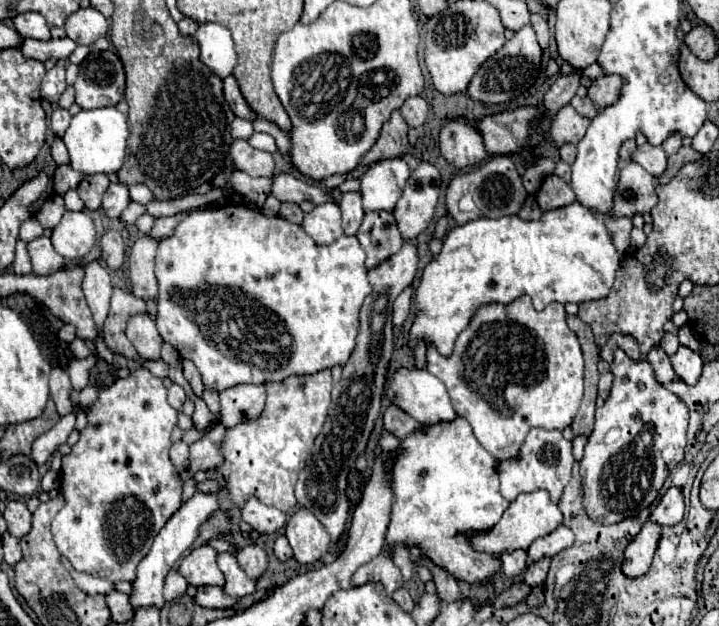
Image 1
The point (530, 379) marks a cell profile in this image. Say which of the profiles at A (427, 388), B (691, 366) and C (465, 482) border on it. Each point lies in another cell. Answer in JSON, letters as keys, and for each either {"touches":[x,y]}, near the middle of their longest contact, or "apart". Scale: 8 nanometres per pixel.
{"A":{"touches":[446,389]},"B":"apart","C":{"touches":[476,438]}}

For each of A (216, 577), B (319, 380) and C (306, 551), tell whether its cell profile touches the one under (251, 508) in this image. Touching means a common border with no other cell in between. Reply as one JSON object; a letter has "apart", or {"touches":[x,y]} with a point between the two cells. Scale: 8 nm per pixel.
{"A":"apart","B":{"touches":[264,504]},"C":{"touches":[284,523]}}

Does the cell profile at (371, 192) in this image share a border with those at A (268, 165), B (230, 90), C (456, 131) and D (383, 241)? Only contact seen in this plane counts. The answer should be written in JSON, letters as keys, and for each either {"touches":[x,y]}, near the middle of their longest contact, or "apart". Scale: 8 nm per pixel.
{"A":"apart","B":"apart","C":"apart","D":{"touches":[379,210]}}

